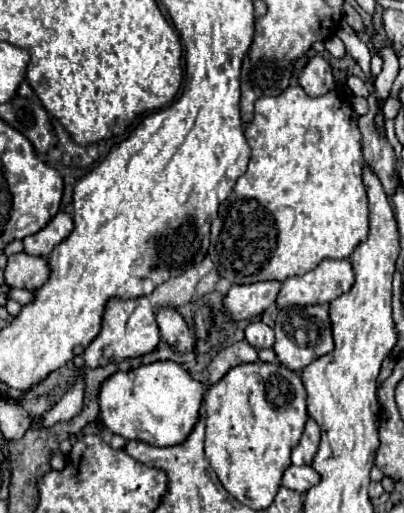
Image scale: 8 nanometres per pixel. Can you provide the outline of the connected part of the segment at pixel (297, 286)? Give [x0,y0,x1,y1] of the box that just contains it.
[278,258,354,306]

